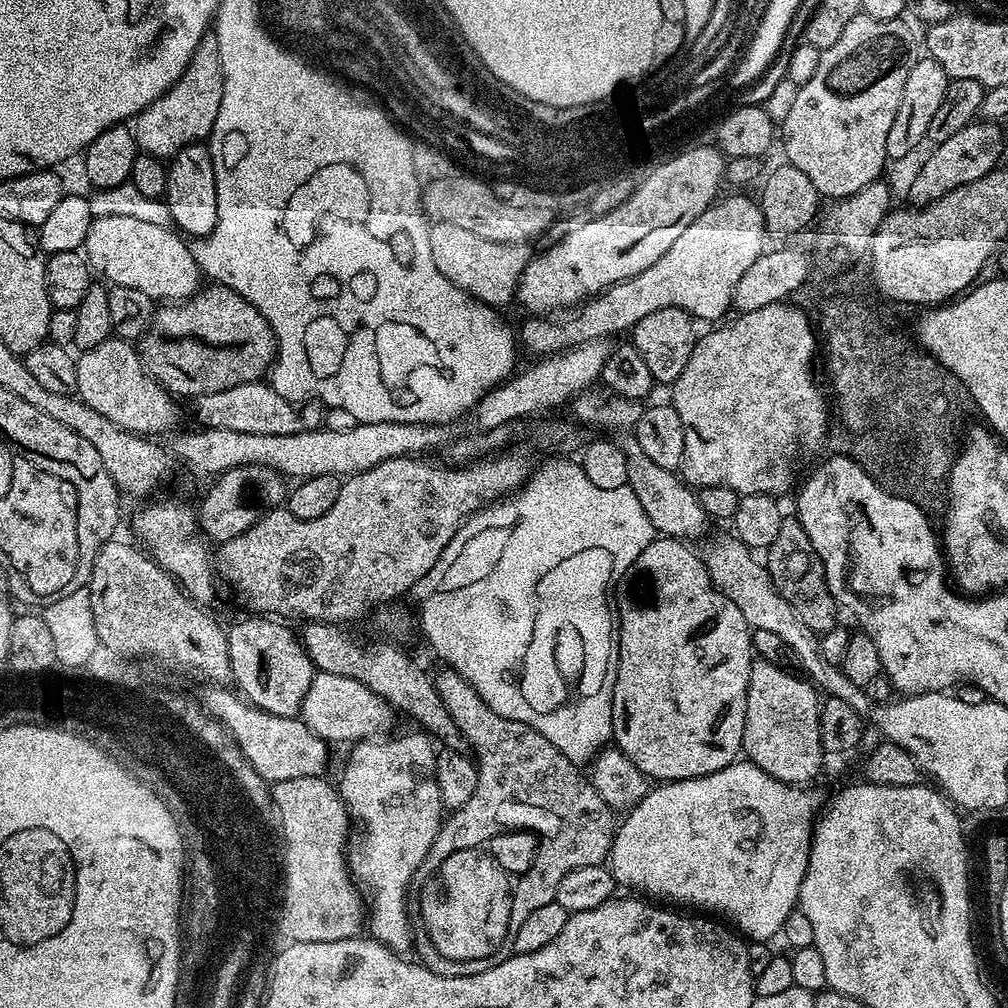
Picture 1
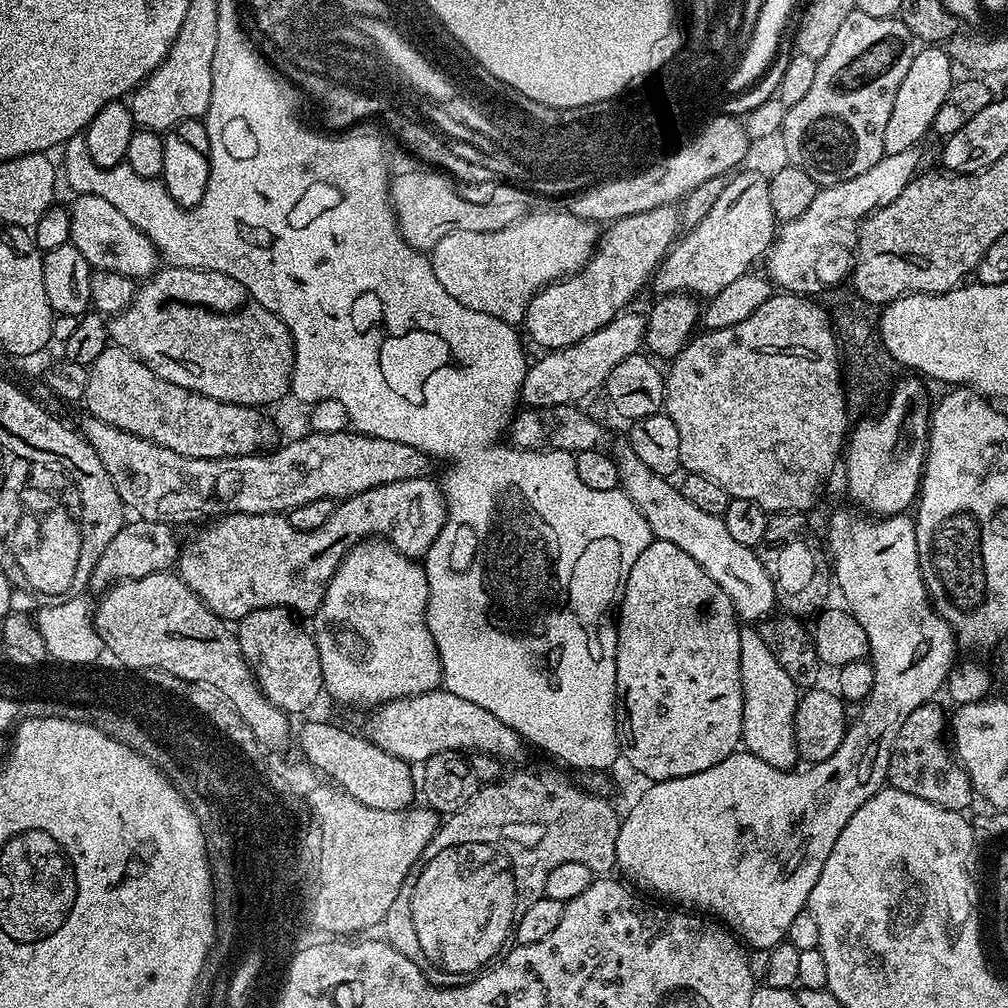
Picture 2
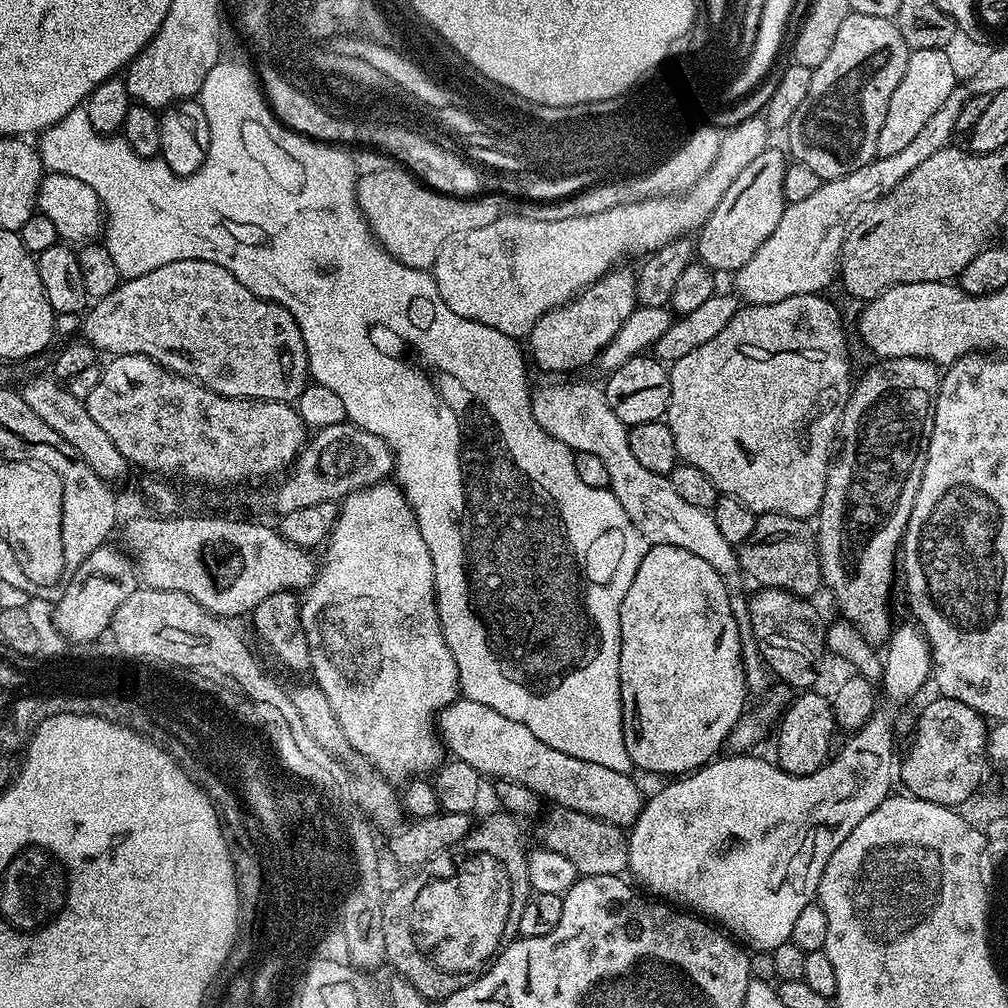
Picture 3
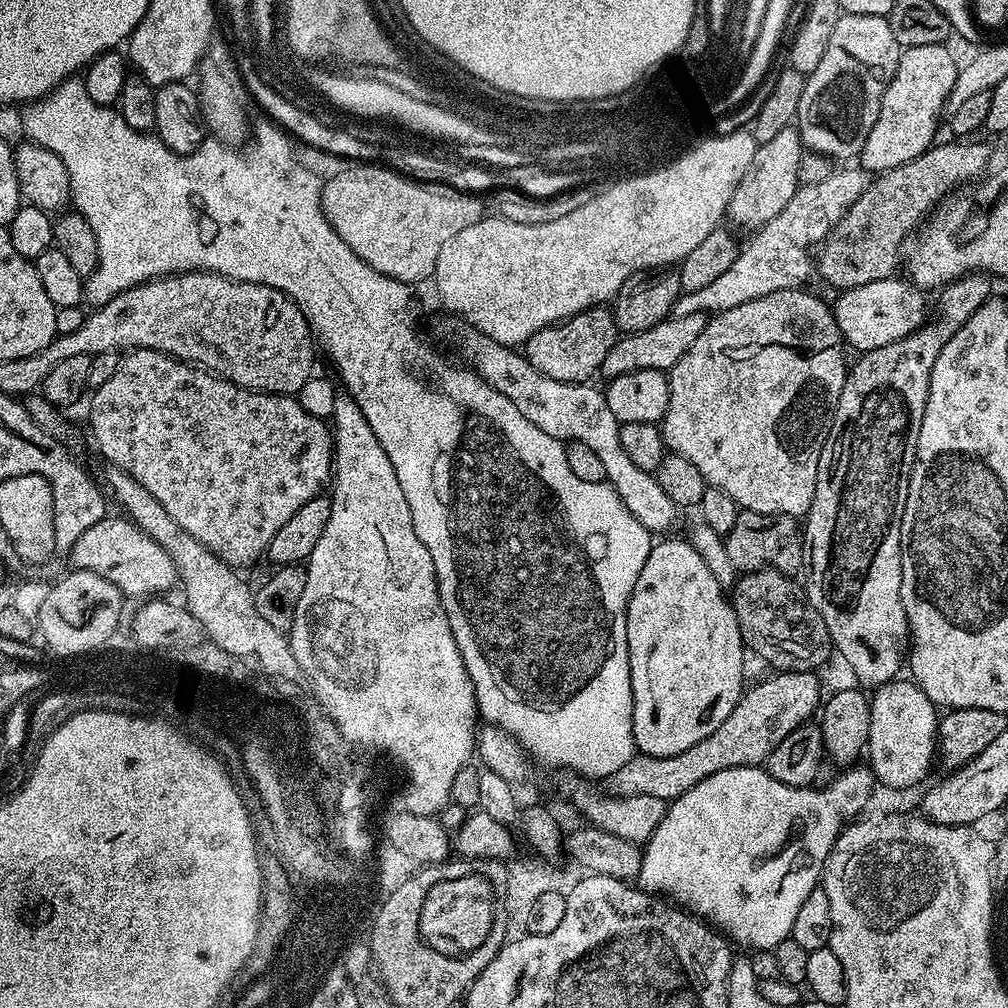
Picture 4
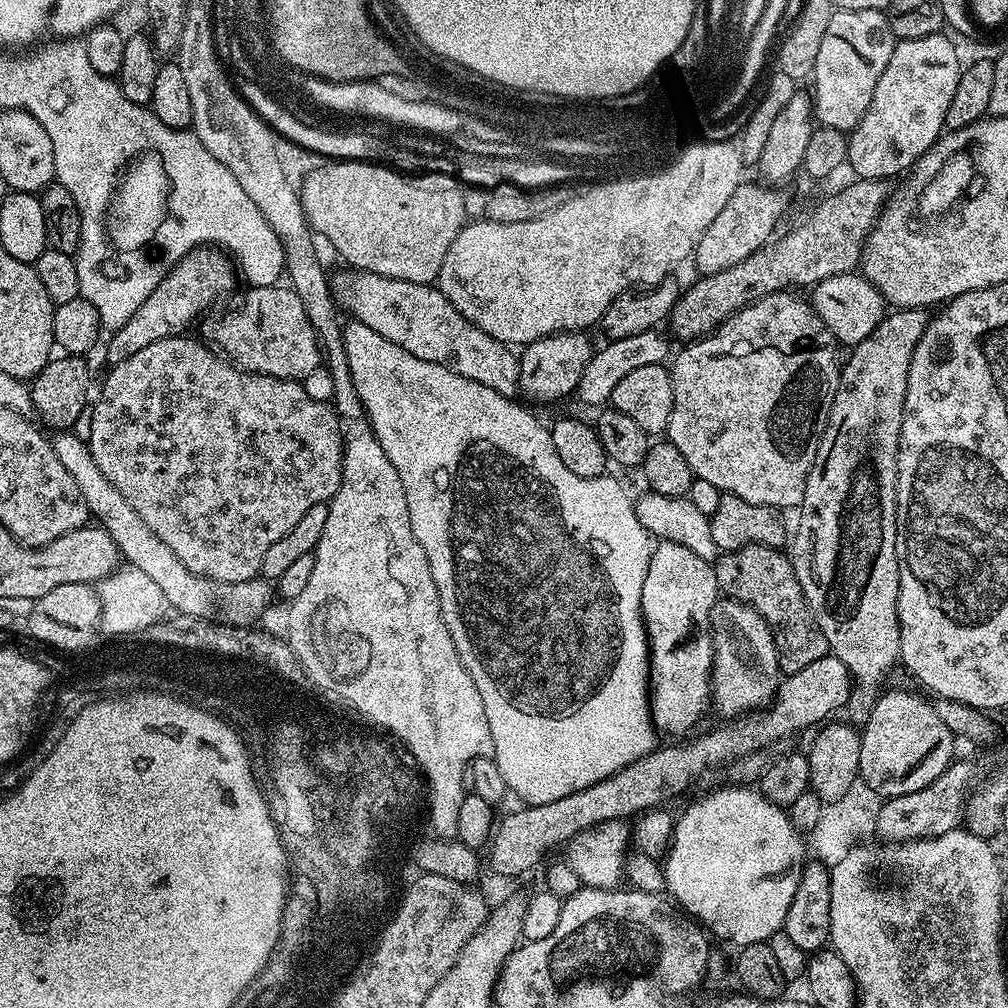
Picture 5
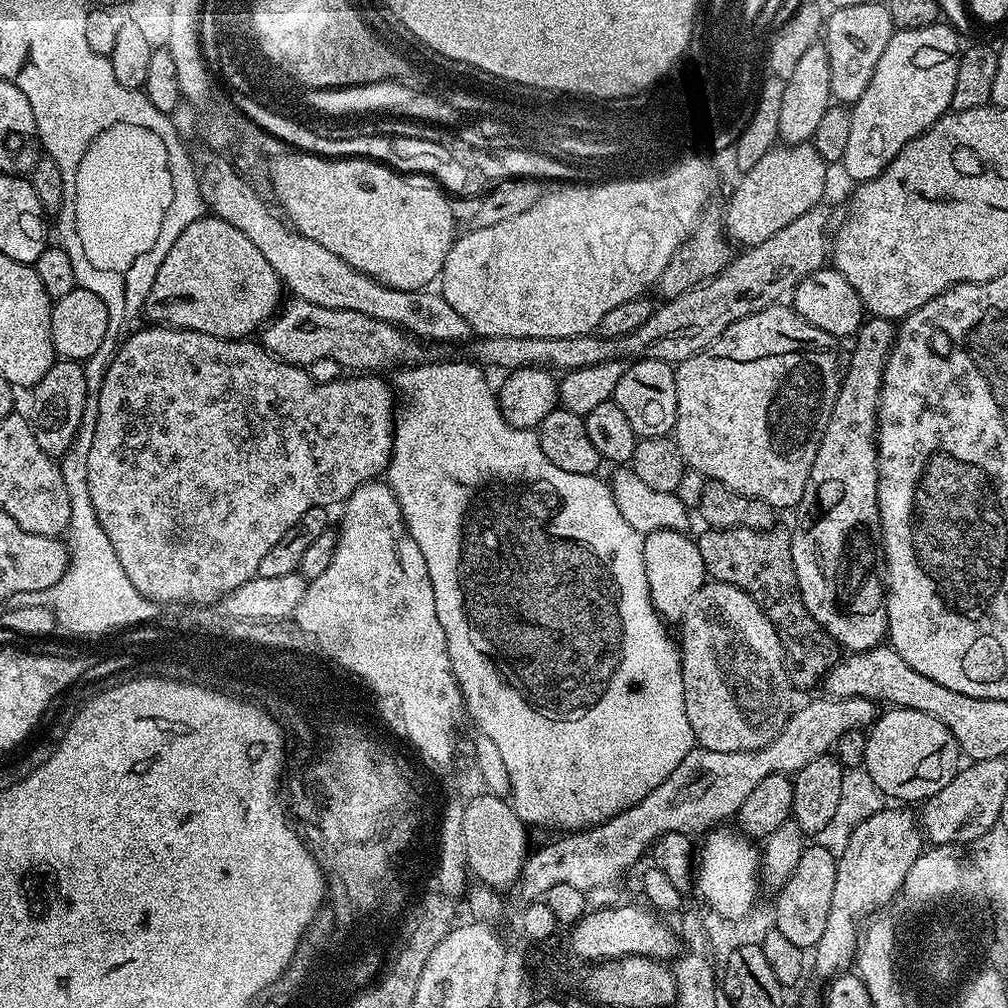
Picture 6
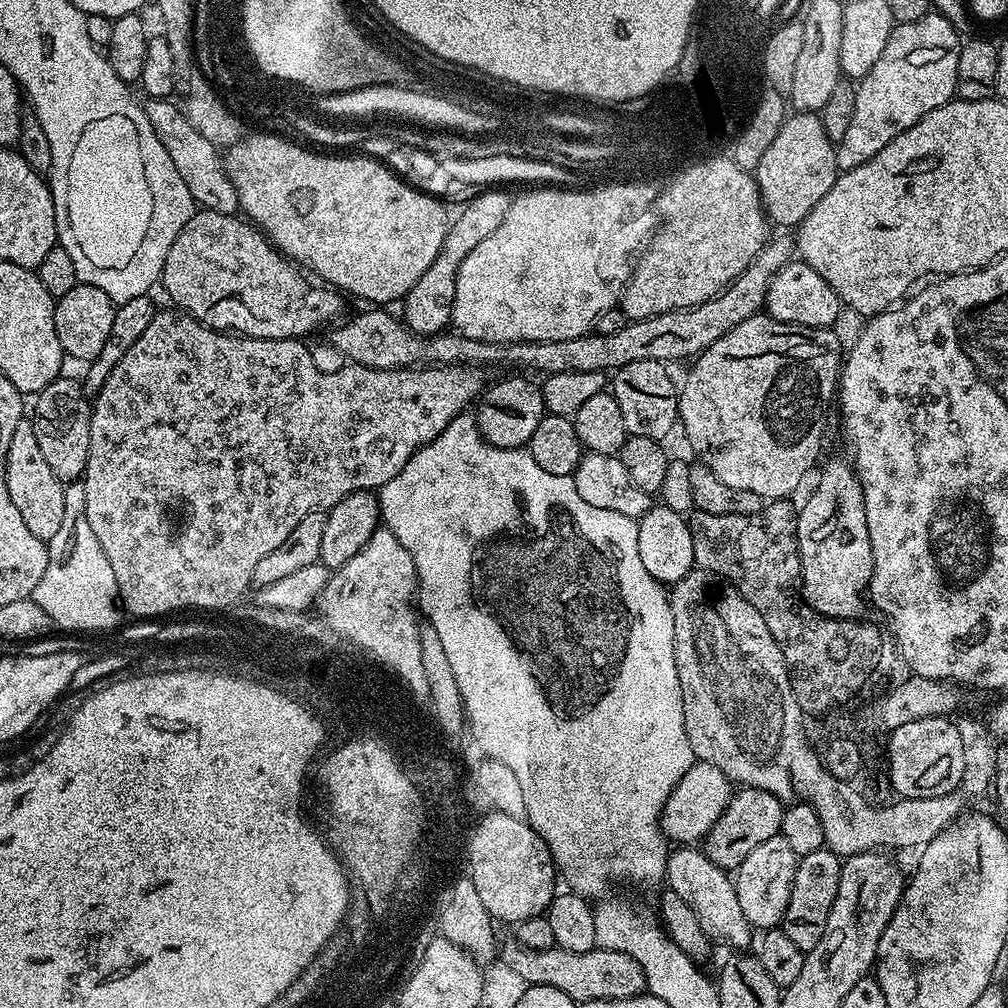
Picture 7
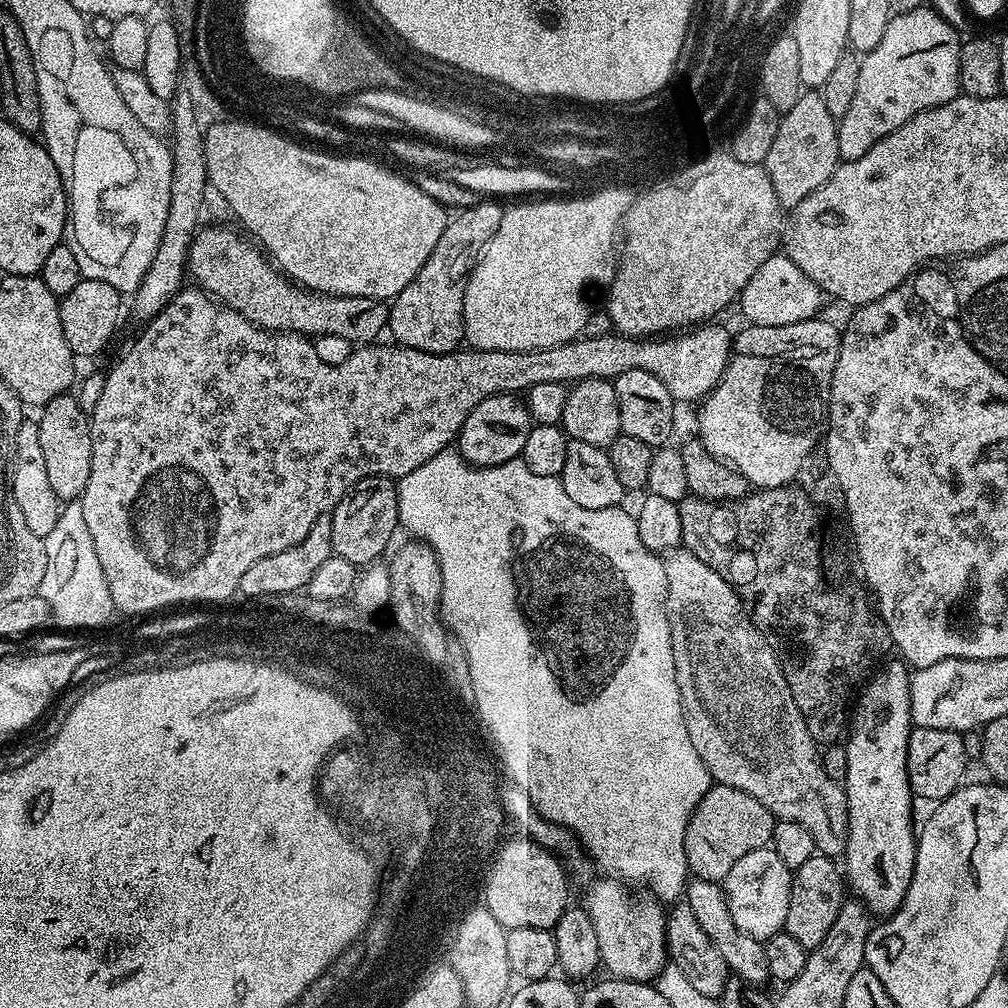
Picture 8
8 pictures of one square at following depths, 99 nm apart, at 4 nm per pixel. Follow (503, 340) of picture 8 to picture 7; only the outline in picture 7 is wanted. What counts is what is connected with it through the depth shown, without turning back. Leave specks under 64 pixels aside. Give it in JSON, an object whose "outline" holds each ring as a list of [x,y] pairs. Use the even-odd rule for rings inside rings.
{"outline":[[[540,186],[535,190],[537,192],[528,192],[525,196],[519,197],[517,195],[510,206],[510,214],[506,214],[505,220],[502,221],[502,226],[498,226],[498,230],[494,230],[494,234],[490,234],[490,238],[478,242],[478,246],[474,246],[474,250],[470,250],[470,254],[466,254],[466,258],[458,266],[450,324],[461,336],[474,338],[478,342],[490,342],[491,344],[562,342],[566,338],[589,335],[593,331],[598,317],[606,310],[619,305],[620,297],[624,294],[624,287],[628,285],[628,280],[632,277],[634,257],[641,245],[654,232],[647,205],[650,194],[628,189],[627,187],[622,187],[621,190],[617,187],[608,188],[608,192],[602,191],[592,193],[592,195],[561,195],[556,186]]]}

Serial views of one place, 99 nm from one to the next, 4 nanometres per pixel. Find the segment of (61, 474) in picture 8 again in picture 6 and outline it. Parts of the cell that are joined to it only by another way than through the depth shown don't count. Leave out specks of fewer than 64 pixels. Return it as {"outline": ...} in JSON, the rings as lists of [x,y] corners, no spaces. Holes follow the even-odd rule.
{"outline":[[[57,359],[56,363],[46,370],[35,388],[31,389],[32,412],[30,423],[35,430],[35,437],[44,453],[53,458],[59,458],[73,444],[74,435],[82,422],[82,410],[86,410],[88,391],[84,377],[83,363],[75,360]]]}

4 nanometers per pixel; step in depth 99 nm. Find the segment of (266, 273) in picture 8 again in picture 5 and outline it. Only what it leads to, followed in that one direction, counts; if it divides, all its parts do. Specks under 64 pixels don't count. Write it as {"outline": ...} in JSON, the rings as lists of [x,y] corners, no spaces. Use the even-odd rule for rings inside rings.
{"outline":[[[201,246],[184,255],[155,287],[154,293],[131,315],[130,321],[111,333],[106,348],[107,363],[124,362],[143,347],[150,346],[151,342],[185,333],[192,321],[203,317],[214,302],[233,288],[234,278],[236,268],[233,261],[219,251]]]}

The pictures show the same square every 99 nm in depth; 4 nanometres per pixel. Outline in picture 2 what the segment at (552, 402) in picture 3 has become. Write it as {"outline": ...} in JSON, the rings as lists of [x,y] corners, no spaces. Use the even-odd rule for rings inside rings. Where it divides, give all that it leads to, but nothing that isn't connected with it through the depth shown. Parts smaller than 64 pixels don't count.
{"outline":[[[620,442],[614,451],[614,459],[619,487],[638,506],[655,539],[674,542],[674,546],[686,550],[686,554],[690,554],[690,558],[694,558],[694,562],[698,562],[698,566],[726,590],[726,598],[730,598],[741,621],[760,622],[773,615],[772,607],[777,607],[778,593],[766,566],[762,566],[753,549],[742,546],[742,542],[726,531],[723,516],[706,514],[706,510],[698,510],[694,502],[686,502],[679,487],[671,479],[652,473],[627,442]]]}

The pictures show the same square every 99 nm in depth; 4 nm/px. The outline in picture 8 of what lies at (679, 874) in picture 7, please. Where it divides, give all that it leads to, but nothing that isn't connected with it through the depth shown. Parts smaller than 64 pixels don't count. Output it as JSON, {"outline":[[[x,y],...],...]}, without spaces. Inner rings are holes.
{"outline":[[[689,879],[686,885],[686,903],[690,906],[690,910],[694,910],[694,918],[698,918],[698,923],[704,927],[706,934],[710,934],[710,942],[714,942],[714,946],[718,946],[722,958],[726,958],[728,971],[735,979],[745,980],[757,986],[769,983],[764,941],[755,940],[750,934],[746,934],[742,930],[738,930],[738,926],[734,926],[734,918],[730,918],[728,909],[728,898],[717,881]]]}

